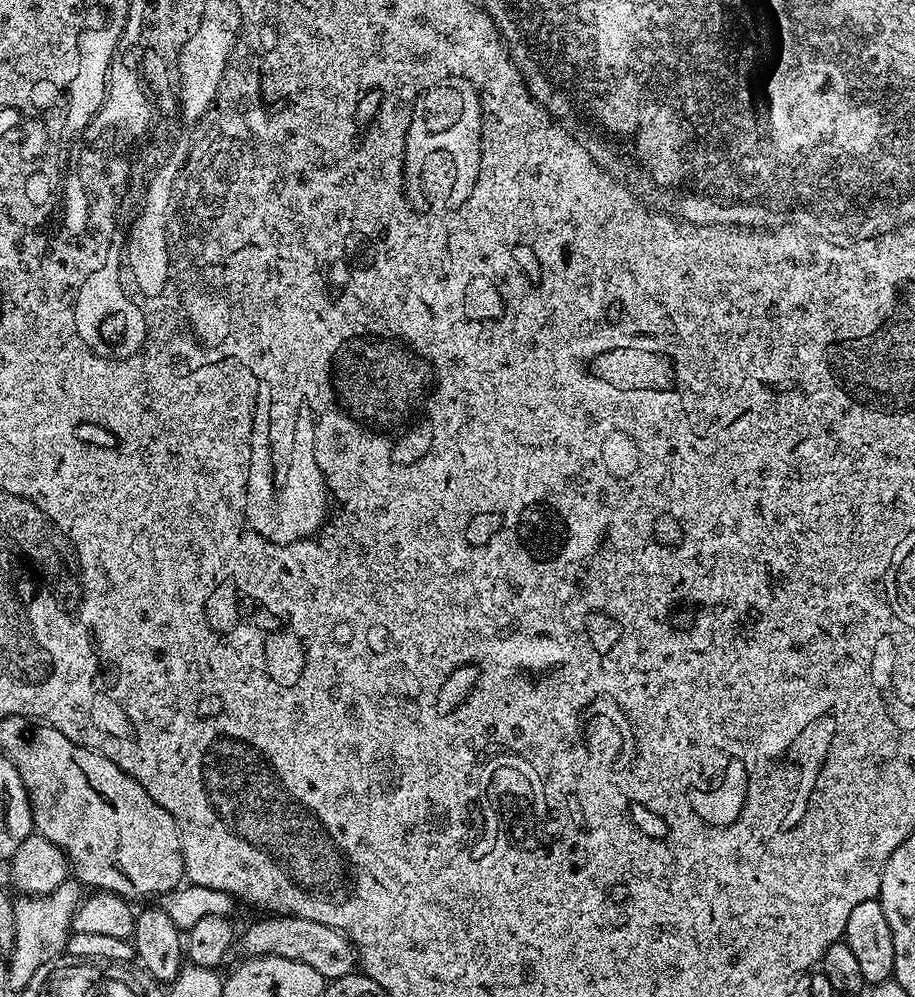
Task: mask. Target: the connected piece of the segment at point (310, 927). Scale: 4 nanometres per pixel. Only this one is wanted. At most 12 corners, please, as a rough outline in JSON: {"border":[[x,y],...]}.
{"border":[[268,914],[238,948],[245,957],[305,962],[327,981],[355,971],[345,932],[310,918]]}

